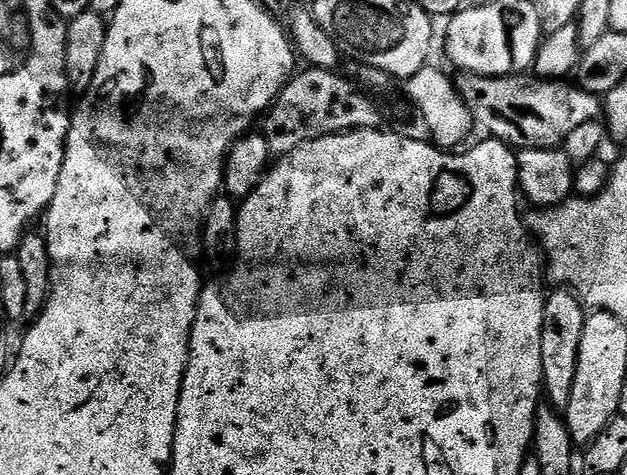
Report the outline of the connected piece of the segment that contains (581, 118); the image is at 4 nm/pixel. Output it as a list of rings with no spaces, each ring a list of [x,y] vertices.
[[[459,72],[454,75],[454,83],[465,107],[472,113],[474,125],[490,137],[506,142],[516,151],[525,149],[553,149],[562,147],[565,136],[569,136],[581,124],[596,121],[603,113],[600,95],[583,90],[577,84],[570,86],[567,80],[552,80],[523,74],[506,74],[504,78],[490,78],[484,74]]]

